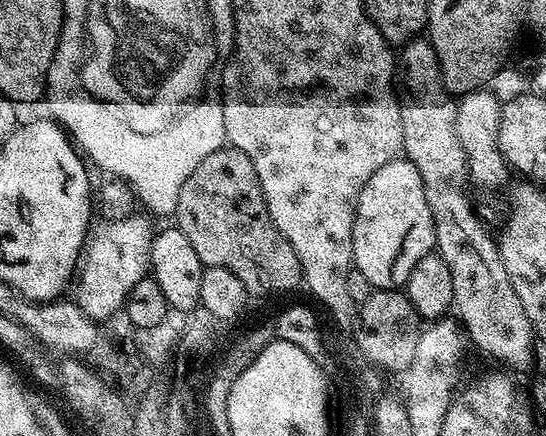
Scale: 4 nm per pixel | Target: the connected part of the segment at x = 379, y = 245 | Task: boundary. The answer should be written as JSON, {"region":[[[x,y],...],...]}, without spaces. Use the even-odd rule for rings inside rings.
{"region":[[[398,158],[379,166],[357,199],[357,213],[353,223],[353,267],[363,274],[374,289],[400,289],[407,282],[415,262],[434,251],[437,239],[431,218],[431,206],[427,206],[427,194],[423,194],[423,178],[411,161]]]}

